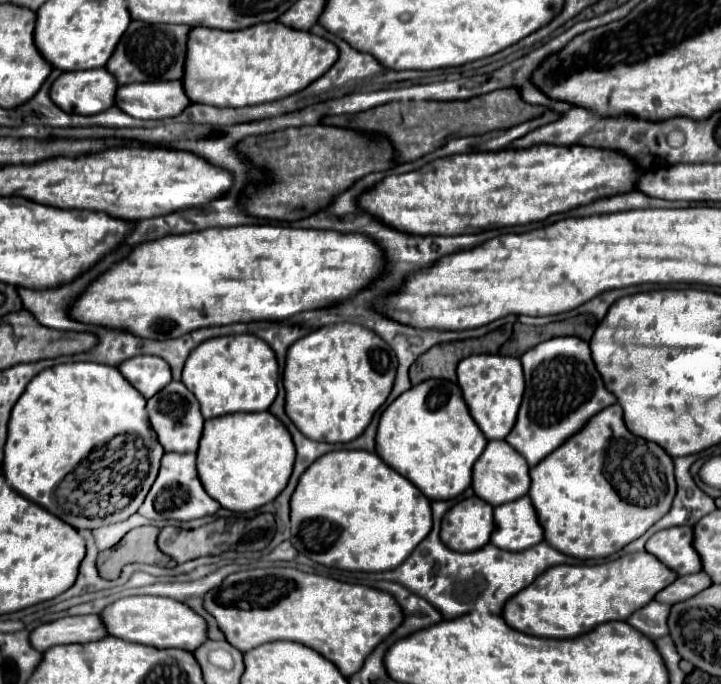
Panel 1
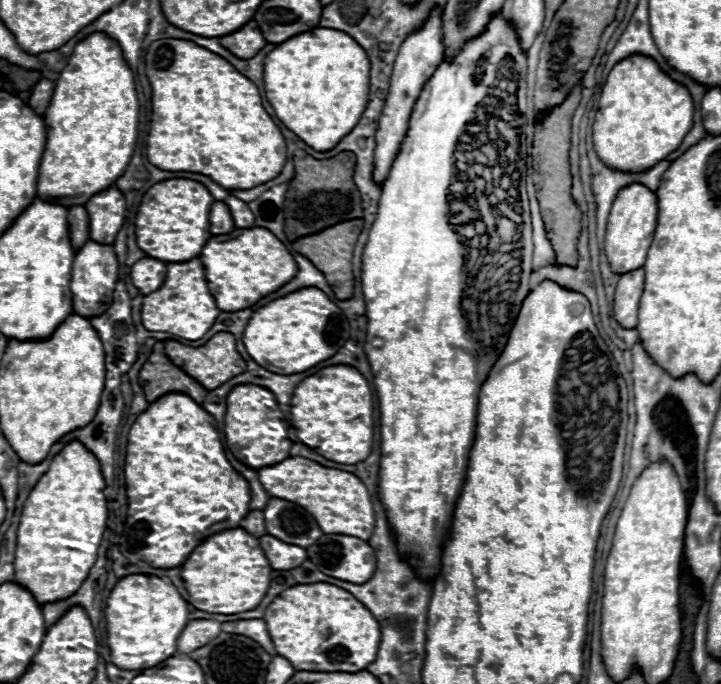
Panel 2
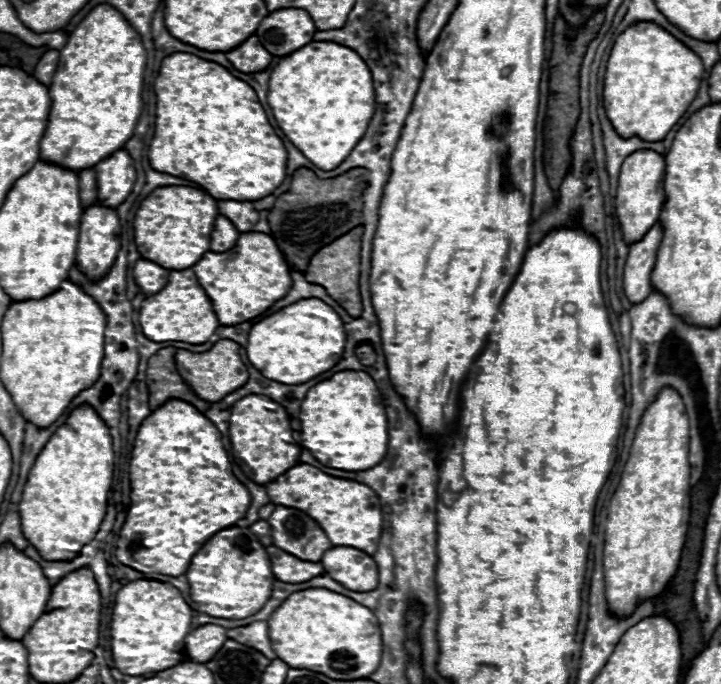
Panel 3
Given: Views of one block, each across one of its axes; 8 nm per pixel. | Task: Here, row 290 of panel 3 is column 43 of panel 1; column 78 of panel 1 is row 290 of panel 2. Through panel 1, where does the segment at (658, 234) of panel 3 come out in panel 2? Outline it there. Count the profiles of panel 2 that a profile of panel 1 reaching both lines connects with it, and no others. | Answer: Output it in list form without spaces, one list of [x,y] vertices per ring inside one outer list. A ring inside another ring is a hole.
[[[644,268],[622,274],[614,294],[614,318],[616,322],[632,330],[638,324],[638,304],[644,290]]]

